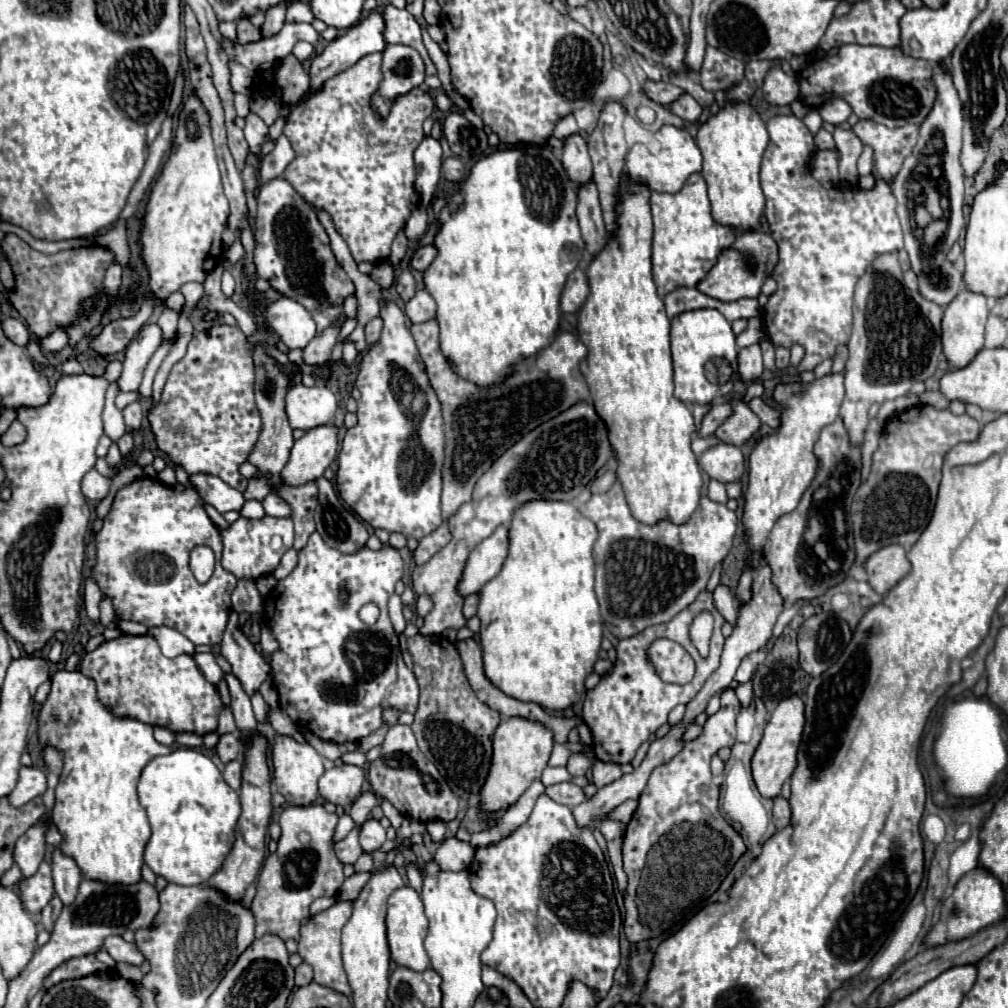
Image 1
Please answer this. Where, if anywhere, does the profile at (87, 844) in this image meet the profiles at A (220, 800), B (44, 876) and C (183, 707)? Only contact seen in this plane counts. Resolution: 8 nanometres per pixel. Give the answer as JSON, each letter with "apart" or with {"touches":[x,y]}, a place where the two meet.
{"A":{"touches":[141,804]},"B":"apart","C":{"touches":[108,706]}}

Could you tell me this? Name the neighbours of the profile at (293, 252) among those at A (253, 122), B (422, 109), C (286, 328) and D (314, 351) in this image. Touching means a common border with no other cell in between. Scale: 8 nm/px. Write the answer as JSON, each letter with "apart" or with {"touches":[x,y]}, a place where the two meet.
{"A":"apart","B":{"touches":[297,192]},"C":{"touches":[302,306]},"D":{"touches":[330,324]}}

